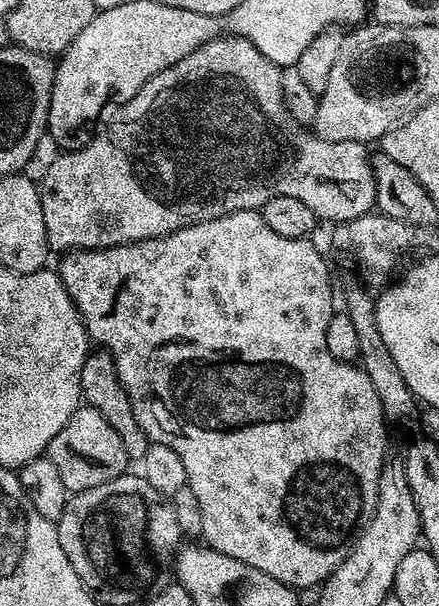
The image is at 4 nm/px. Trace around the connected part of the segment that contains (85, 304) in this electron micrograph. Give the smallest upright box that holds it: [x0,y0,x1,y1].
[56,210,388,588]

